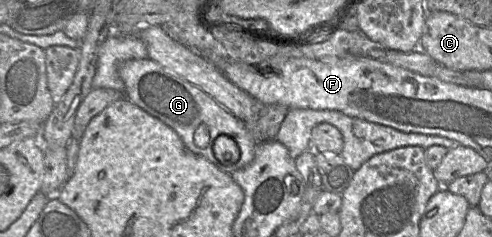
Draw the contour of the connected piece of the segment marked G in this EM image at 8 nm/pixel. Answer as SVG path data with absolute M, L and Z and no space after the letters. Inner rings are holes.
M149 58L123 62L119 68L119 75L125 85L125 97L172 128L192 153L205 157L220 170L229 174L244 168L254 159L258 143L244 122L199 87L169 72ZM220 135L232 137L237 143L240 158L236 163L226 165L216 158L214 142Z

